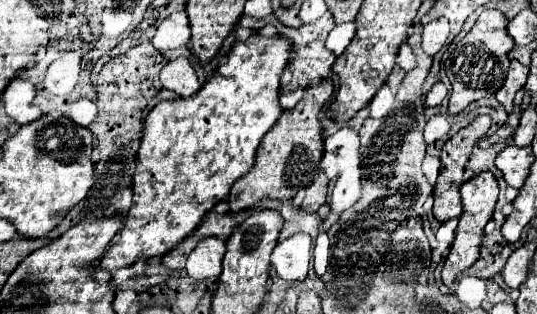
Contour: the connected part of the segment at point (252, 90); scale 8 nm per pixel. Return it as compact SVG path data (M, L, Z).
M254 33L244 43L232 47L228 61L218 67L214 77L194 97L160 101L148 113L132 179L134 201L126 215L124 229L114 237L110 249L100 259L100 269L114 271L134 265L140 259L166 255L200 225L202 217L212 211L218 201L226 199L232 183L252 169L262 137L274 127L282 113L278 105L280 75L290 57L288 49L290 43L282 37L262 37Z

